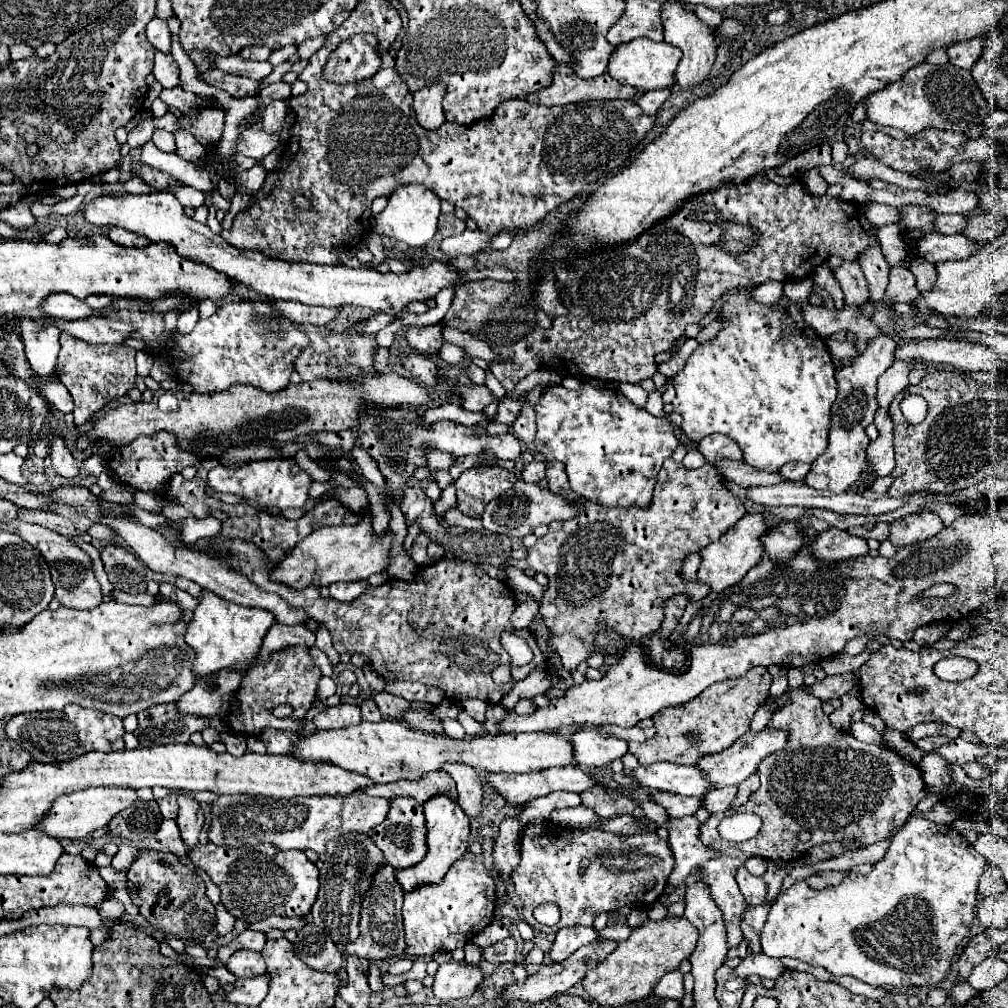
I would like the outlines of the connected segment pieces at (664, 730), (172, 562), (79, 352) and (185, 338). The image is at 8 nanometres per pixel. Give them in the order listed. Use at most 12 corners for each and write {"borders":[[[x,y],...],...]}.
{"borders":[[[764,666],[664,708],[628,742],[640,766],[696,764],[750,730]],[[106,518],[154,572],[270,610],[280,624],[318,622],[222,560],[176,548],[134,520]],[[60,334],[56,374],[74,424],[136,380],[136,350]],[[268,298],[224,302],[146,350],[200,394],[290,384],[308,334]]]}

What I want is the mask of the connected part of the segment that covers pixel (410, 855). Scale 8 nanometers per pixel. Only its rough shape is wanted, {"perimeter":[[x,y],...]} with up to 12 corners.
{"perimeter":[[390,800],[372,840],[392,868],[428,852],[422,804]]}

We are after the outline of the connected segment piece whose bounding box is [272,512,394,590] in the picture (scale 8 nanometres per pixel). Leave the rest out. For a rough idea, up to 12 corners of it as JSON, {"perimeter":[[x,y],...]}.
{"perimeter":[[322,526],[272,570],[296,590],[366,580],[390,564],[394,534]]}

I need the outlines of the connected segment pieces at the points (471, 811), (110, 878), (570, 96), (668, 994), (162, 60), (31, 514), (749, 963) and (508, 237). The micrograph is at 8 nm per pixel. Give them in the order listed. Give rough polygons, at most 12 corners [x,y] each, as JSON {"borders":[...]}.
{"borders":[[[444,764],[458,788],[468,818],[484,810],[478,772],[464,764]],[[111,866],[98,871],[107,884],[127,881],[126,872],[118,872]],[[556,66],[554,82],[530,102],[564,106],[588,100],[634,100],[640,90],[608,74],[584,80]],[[676,970],[660,984],[660,998],[682,1000],[684,976]],[[156,50],[152,74],[174,88],[180,68],[172,54]],[[20,510],[22,520],[72,538],[76,526],[70,518],[44,510]],[[764,952],[746,956],[734,970],[738,976],[770,976],[784,972],[778,958]],[[500,232],[492,238],[491,250],[506,249],[513,236]]]}

